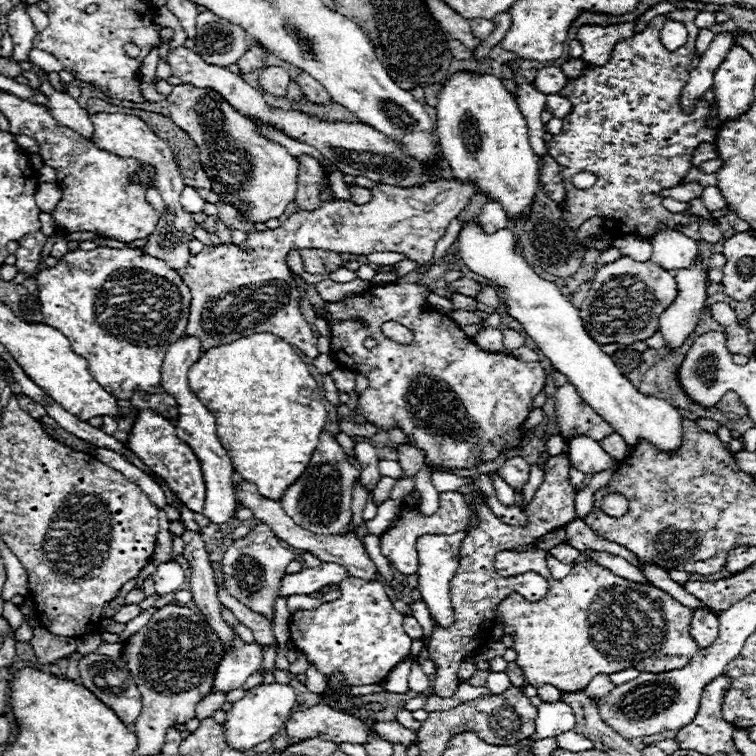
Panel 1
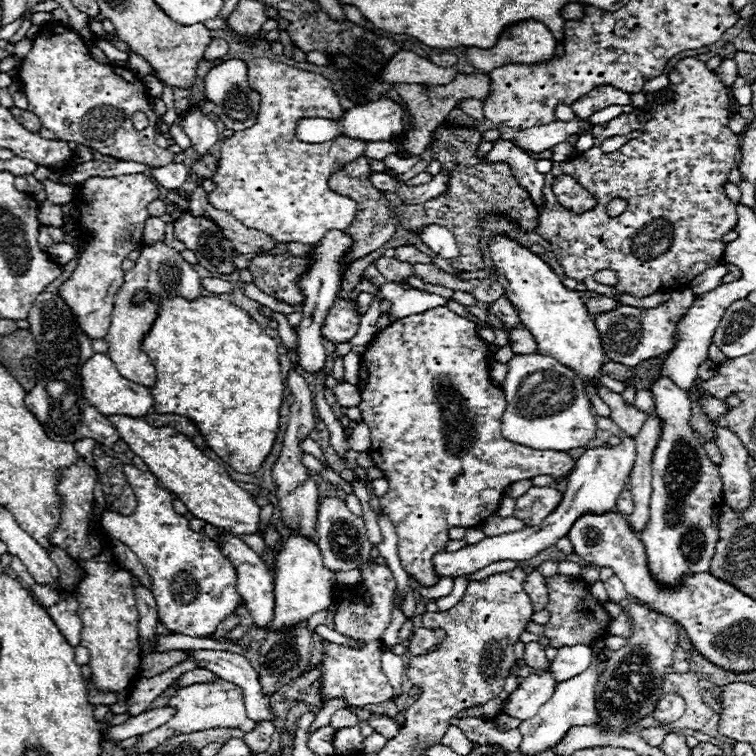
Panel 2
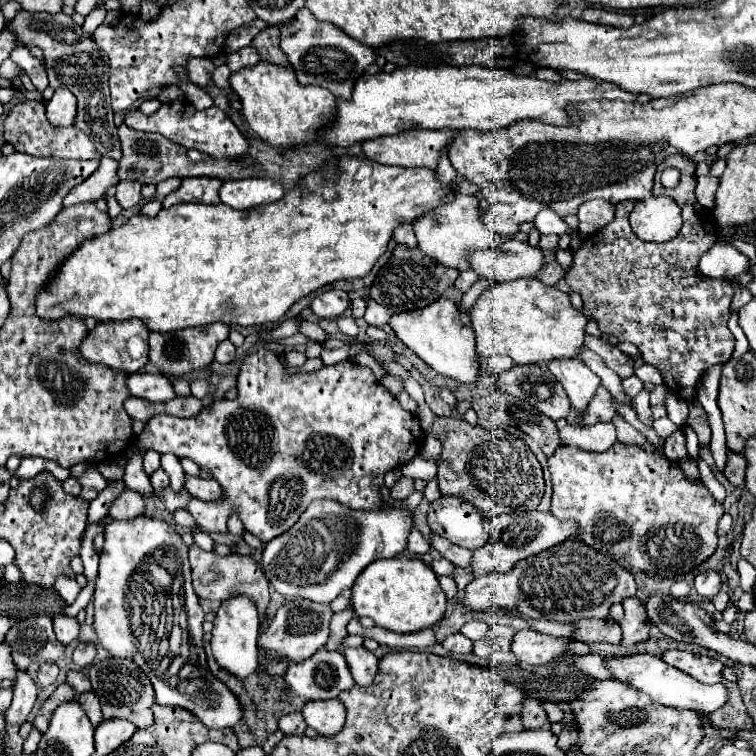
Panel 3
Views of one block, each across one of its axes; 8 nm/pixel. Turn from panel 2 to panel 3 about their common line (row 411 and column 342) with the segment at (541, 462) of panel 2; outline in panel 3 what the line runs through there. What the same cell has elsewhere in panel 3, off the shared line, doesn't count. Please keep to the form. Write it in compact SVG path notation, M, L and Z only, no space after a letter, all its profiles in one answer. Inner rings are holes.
M260 348L260 350L256 350L256 352L252 352L252 354L246 356L246 360L244 360L244 364L242 364L242 368L240 368L240 374L238 374L238 386L236 386L236 388L238 388L238 398L236 398L238 406L214 406L214 404L212 404L212 406L208 408L208 420L204 420L204 410L202 410L198 416L194 416L194 418L176 418L176 416L168 416L168 414L156 414L156 416L152 416L152 418L148 420L148 424L144 426L144 432L138 434L138 436L134 438L134 444L132 444L134 448L140 448L140 450L156 450L156 452L160 452L160 454L172 452L172 454L178 456L178 458L182 458L182 456L192 458L202 470L206 470L206 472L220 484L222 496L220 496L218 500L214 500L214 502L200 502L200 500L192 498L190 504L186 506L186 510L194 516L196 526L202 528L202 530L208 532L208 534L212 534L212 532L228 534L226 522L228 522L228 518L230 518L232 514L236 514L236 516L242 520L244 528L246 528L250 534L254 534L254 536L256 536L258 540L262 540L262 542L270 542L272 538L276 538L276 536L280 536L282 532L290 530L290 528L296 524L296 520L300 518L300 514L306 510L306 506L308 506L312 500L326 500L326 498L328 498L328 500L336 500L336 502L340 502L340 504L344 504L344 506L348 506L348 508L354 508L354 510L380 508L380 504L382 504L380 486L382 486L382 482L384 482L384 474L386 474L388 470L394 470L394 468L404 466L406 462L410 462L410 460L416 456L416 452L420 452L420 448L424 446L424 432L422 432L422 428L420 428L418 418L416 418L414 414L406 412L406 410L398 404L398 400L396 400L382 384L376 382L376 378L374 378L374 374L372 374L370 368L360 366L360 364L350 362L350 360L342 360L342 362L338 362L338 364L334 364L334 366L324 366L324 368L320 368L320 370L316 370L316 372L310 372L310 374L286 376L286 372L284 372L280 360L276 358L276 354L270 352L270 350L266 350L266 348Z

